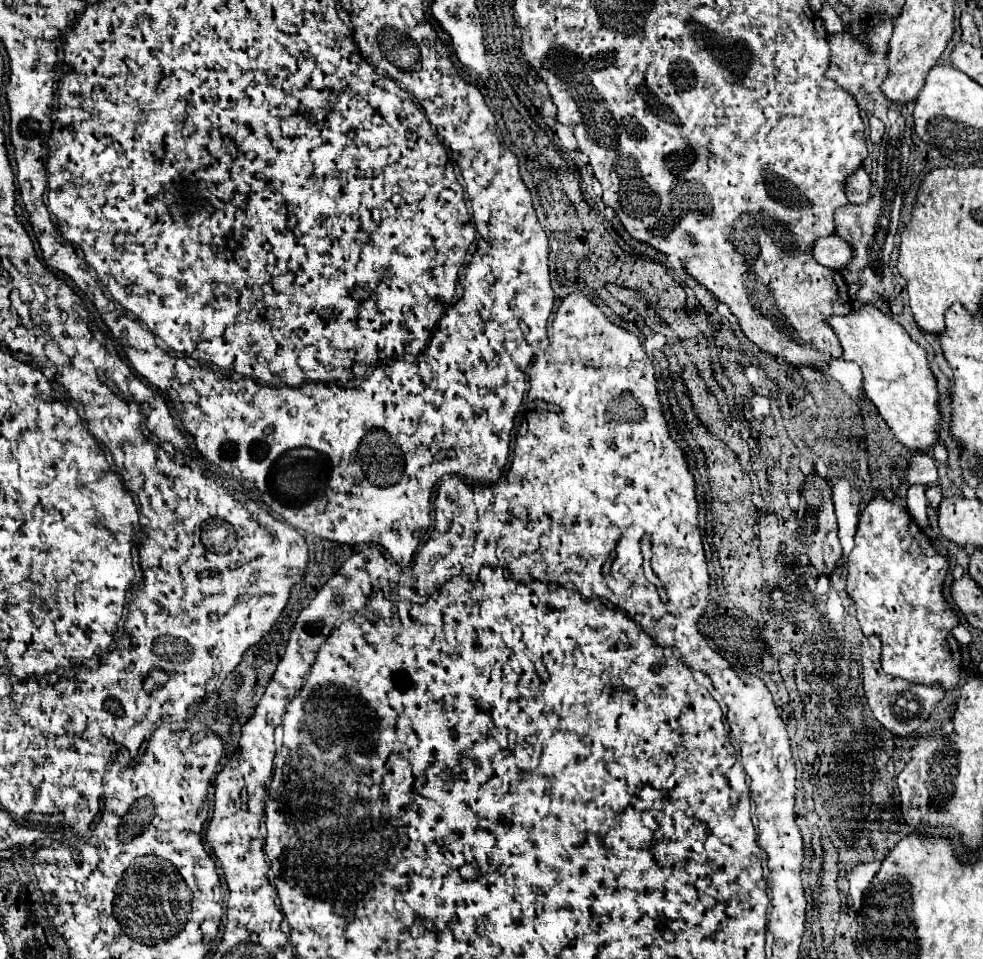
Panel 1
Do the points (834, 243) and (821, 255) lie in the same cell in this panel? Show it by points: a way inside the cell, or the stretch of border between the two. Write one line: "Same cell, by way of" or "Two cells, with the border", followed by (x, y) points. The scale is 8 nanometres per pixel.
Same cell, by way of (827, 247)

